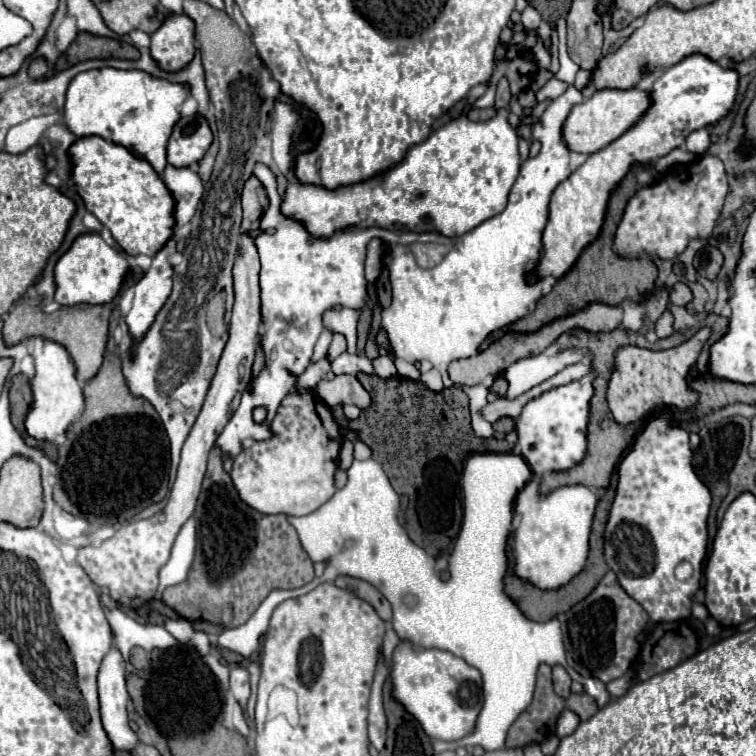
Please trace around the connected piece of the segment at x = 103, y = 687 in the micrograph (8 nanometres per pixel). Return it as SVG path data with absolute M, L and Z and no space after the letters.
M116 647L110 649L110 653L104 657L100 671L98 671L98 699L100 699L100 717L102 717L102 727L110 739L110 745L114 753L120 751L134 751L136 745L140 743L136 733L128 725L128 691L126 691L126 669L124 669L124 659Z

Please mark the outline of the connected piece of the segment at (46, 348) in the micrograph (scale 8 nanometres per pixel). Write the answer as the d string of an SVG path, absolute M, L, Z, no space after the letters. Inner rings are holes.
M34 337L32 349L34 349L32 357L36 361L36 375L30 381L34 401L30 413L26 415L26 431L36 439L52 441L56 435L68 429L72 419L76 419L82 413L84 409L82 383L76 379L76 365L64 345L44 337Z

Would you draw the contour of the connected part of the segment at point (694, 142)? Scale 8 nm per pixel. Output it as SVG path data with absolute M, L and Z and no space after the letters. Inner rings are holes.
M706 127L704 129L690 133L685 141L685 147L687 151L696 155L702 155L706 153L711 144L710 128L711 127Z

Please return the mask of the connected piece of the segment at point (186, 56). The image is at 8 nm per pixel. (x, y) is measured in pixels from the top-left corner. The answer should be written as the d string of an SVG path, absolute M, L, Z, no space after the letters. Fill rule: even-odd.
M172 13L166 17L166 21L160 25L160 29L156 33L150 35L150 55L154 57L154 61L158 61L158 65L166 71L178 71L184 65L188 65L194 57L194 21L186 15L186 13Z

